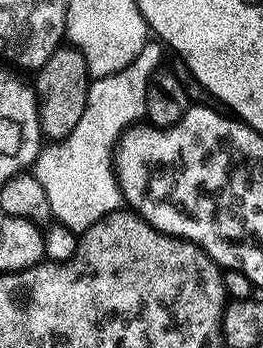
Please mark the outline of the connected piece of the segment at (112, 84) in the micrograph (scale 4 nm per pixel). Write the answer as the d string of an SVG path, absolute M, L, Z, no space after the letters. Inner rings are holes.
M148 40L142 51L121 71L113 75L94 78L87 87L87 102L85 111L81 111L81 119L73 131L63 141L47 143L42 146L35 160L33 172L37 183L45 191L49 199L51 216L58 224L76 231L88 229L93 223L102 221L105 215L120 212L124 204L123 193L119 189L119 182L115 179L113 170L113 154L115 146L119 144L119 137L123 130L142 122L147 111L147 88L152 75L160 68L165 49L158 40Z

